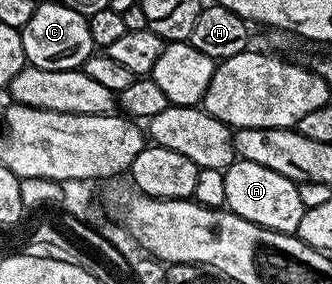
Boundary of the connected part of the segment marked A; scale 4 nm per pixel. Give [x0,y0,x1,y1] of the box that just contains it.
[223,158,305,235]

